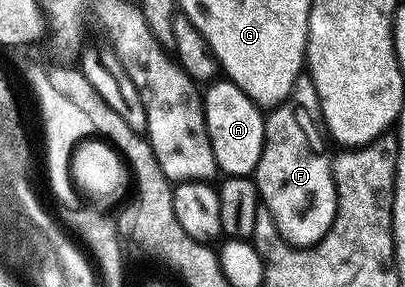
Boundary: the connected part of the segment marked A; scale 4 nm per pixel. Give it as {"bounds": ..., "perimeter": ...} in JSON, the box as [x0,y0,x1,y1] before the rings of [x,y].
{"bounds":[202,80,264,178],"perimeter":[[[216,80],[203,91],[202,101],[206,128],[210,136],[210,148],[214,148],[214,160],[221,175],[243,178],[255,171],[264,147],[264,119],[261,107],[255,106],[238,88],[227,80]]]}

